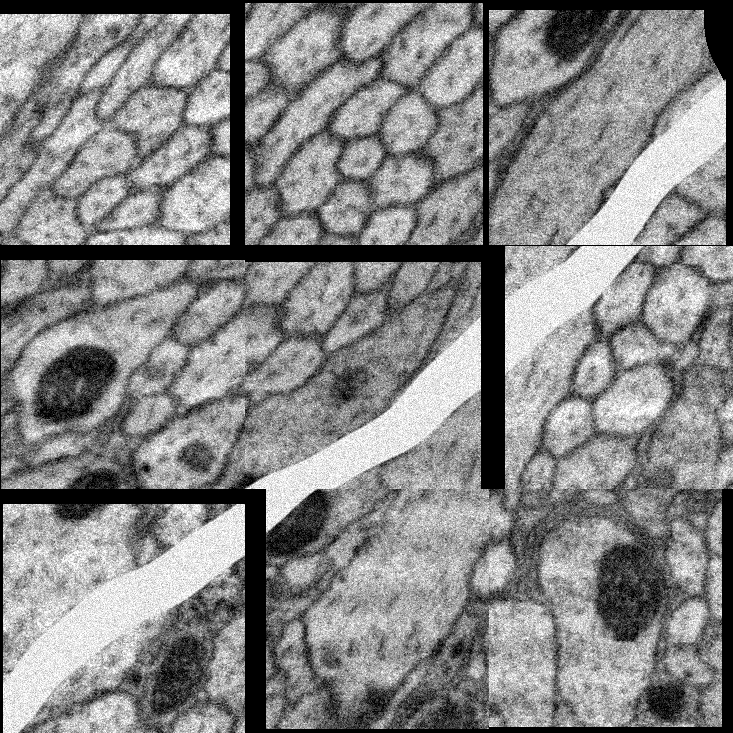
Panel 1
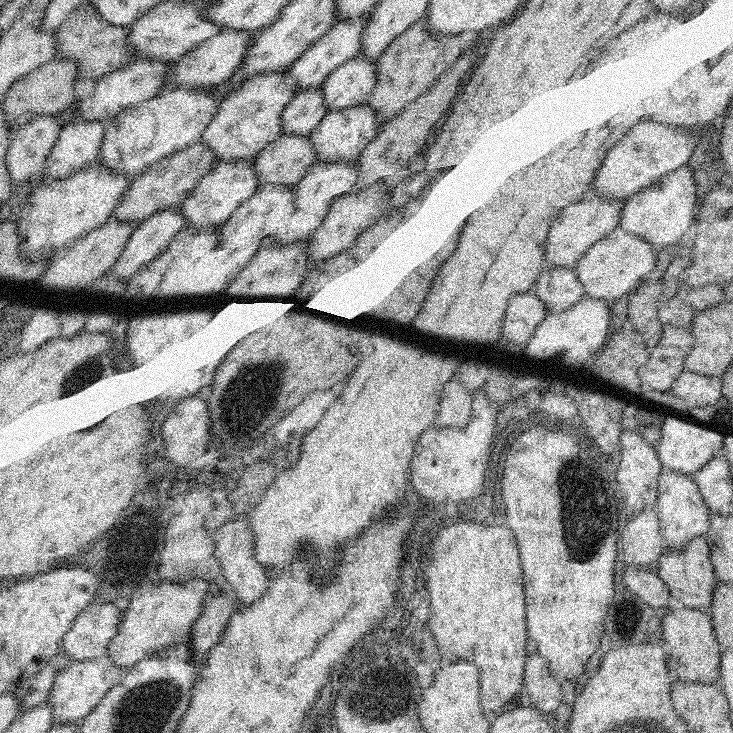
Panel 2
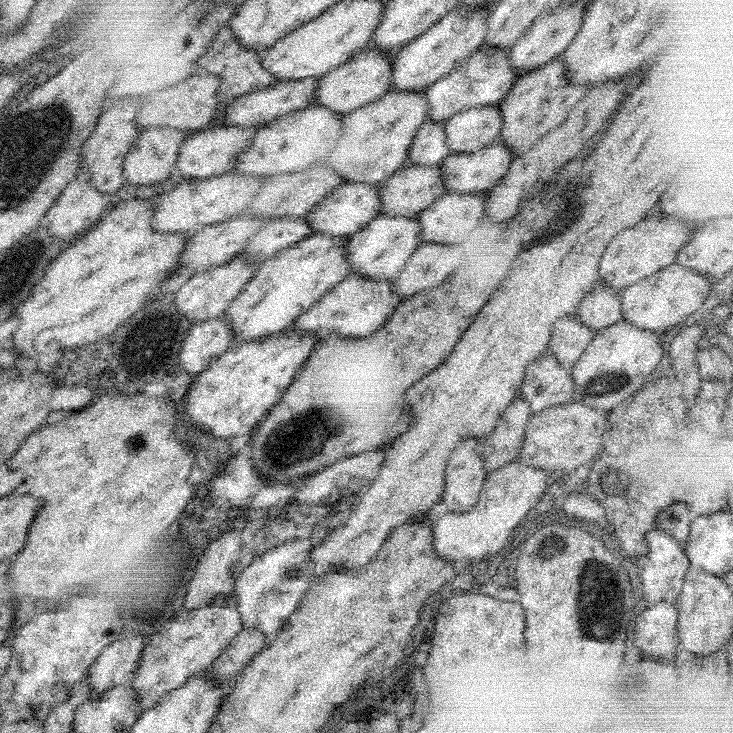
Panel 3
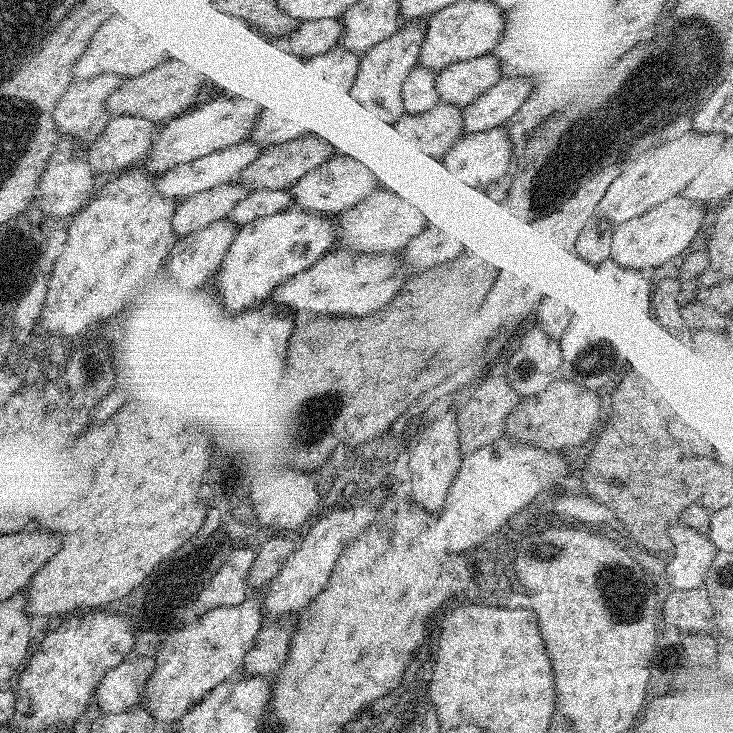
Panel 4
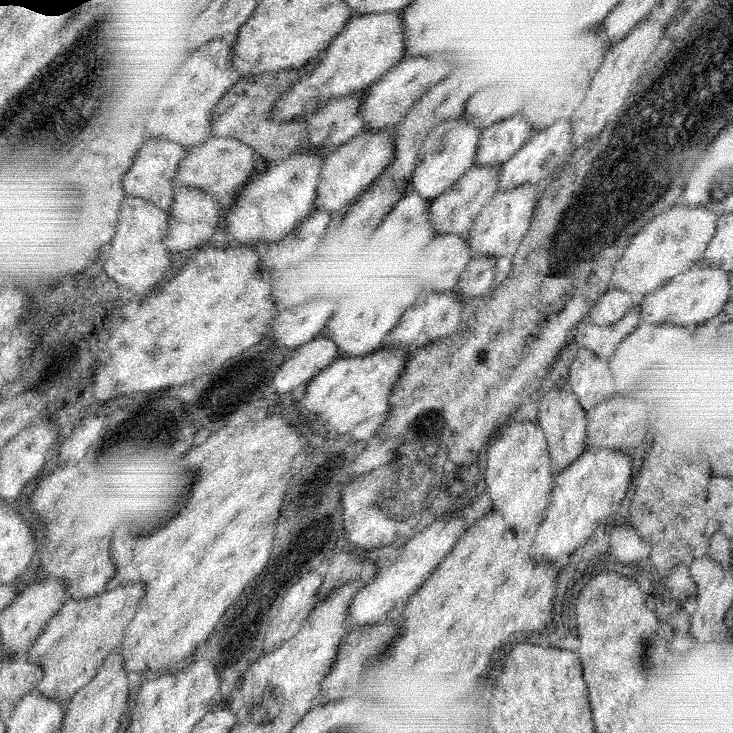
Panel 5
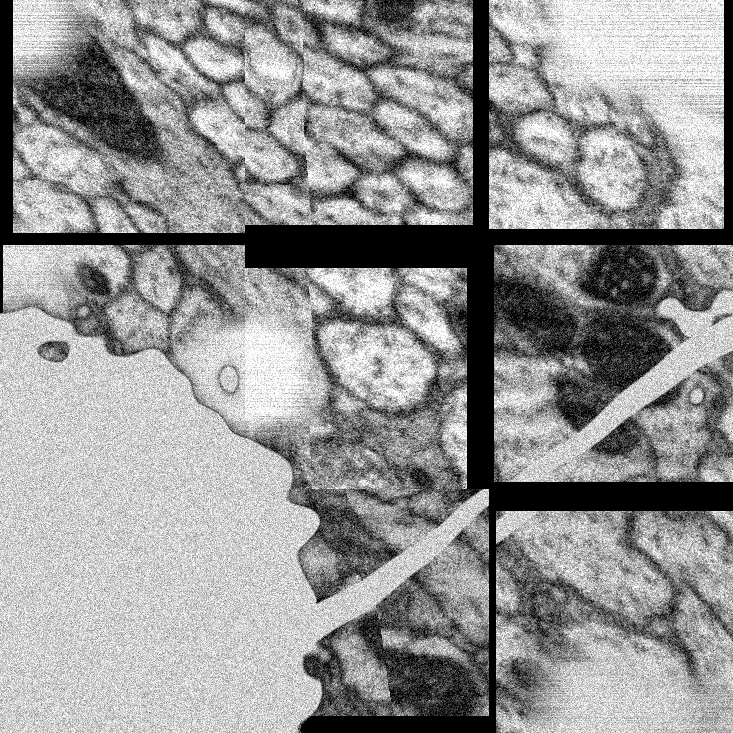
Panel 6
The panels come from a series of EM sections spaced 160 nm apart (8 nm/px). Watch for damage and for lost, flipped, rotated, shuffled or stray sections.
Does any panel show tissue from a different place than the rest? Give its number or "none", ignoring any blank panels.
none

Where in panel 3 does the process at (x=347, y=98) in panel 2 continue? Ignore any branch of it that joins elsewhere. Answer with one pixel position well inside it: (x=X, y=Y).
(x=474, y=128)

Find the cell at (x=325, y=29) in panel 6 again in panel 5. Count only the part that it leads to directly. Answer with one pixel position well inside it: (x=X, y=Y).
(x=341, y=120)

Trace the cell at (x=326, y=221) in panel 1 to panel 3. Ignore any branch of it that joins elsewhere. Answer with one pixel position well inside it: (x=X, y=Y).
(x=409, y=190)

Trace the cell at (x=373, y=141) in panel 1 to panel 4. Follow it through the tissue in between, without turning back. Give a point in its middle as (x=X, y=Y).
(x=419, y=94)

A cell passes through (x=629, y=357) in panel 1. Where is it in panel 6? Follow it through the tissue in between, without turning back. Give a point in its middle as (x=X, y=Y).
(x=150, y=224)

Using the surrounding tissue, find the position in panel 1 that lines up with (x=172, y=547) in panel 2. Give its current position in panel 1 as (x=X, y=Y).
(x=231, y=652)

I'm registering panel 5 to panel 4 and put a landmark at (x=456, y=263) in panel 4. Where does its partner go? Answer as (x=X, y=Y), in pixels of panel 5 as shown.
(x=477, y=308)

